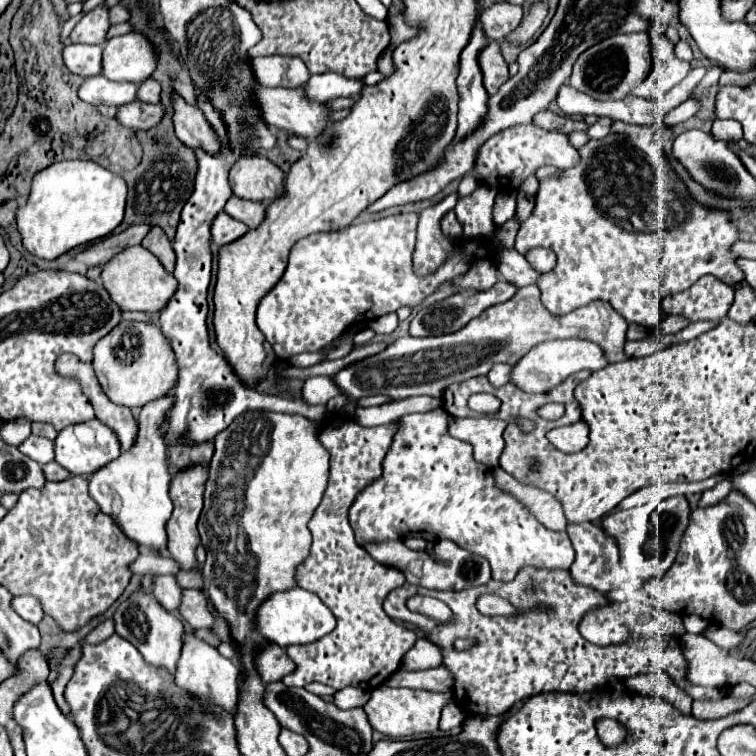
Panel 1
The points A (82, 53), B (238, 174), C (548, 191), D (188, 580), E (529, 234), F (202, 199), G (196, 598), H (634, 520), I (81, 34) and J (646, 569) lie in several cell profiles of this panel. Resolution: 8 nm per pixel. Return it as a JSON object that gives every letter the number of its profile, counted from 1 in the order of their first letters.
{"A":1,"B":2,"C":3,"D":4,"E":3,"F":5,"G":6,"H":7,"I":8,"J":7}

